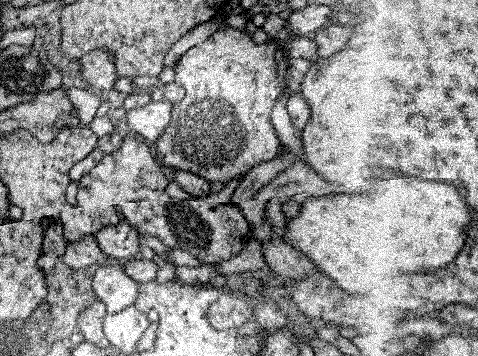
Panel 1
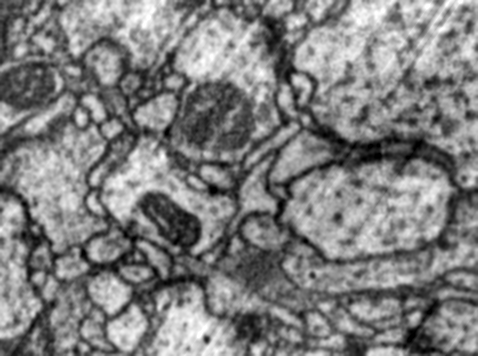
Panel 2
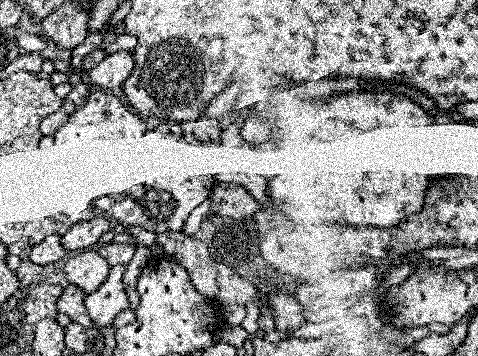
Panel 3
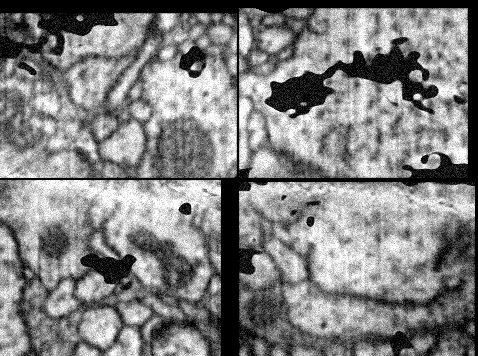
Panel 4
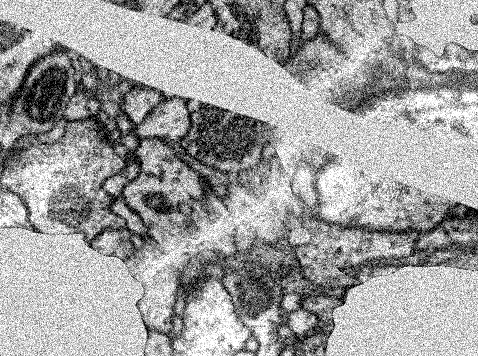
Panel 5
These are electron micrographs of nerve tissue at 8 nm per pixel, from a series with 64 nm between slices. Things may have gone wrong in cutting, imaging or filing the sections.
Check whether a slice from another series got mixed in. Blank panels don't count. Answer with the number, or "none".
none

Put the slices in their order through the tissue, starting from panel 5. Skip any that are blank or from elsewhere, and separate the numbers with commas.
5, 4, 3, 2, 1

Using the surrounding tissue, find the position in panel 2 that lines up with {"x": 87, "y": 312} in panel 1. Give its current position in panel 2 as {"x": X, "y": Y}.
{"x": 88, "y": 324}

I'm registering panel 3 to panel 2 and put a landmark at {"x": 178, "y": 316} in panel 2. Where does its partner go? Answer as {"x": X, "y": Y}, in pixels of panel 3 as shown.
{"x": 156, "y": 299}

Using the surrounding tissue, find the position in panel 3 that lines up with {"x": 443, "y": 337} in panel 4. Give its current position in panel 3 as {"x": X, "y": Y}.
{"x": 407, "y": 263}

